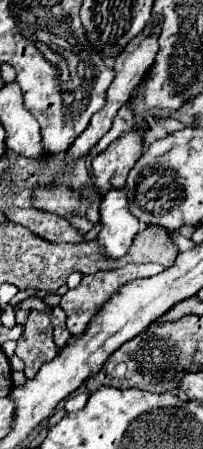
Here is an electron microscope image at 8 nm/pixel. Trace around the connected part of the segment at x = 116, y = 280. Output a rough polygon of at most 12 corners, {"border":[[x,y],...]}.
{"border":[[127,264],[83,276],[61,308],[71,334],[87,330],[95,312],[131,280],[163,270]]}

